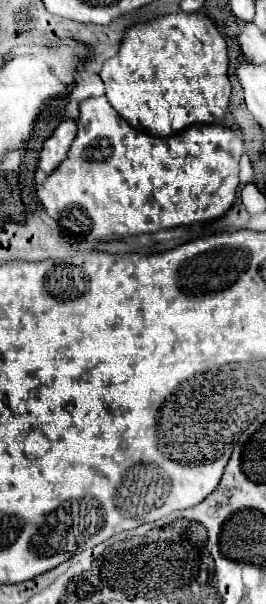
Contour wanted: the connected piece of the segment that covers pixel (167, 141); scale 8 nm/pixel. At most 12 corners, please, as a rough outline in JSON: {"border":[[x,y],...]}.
{"border":[[81,101],[67,159],[37,187],[73,241],[213,221],[243,141],[153,137]]}

